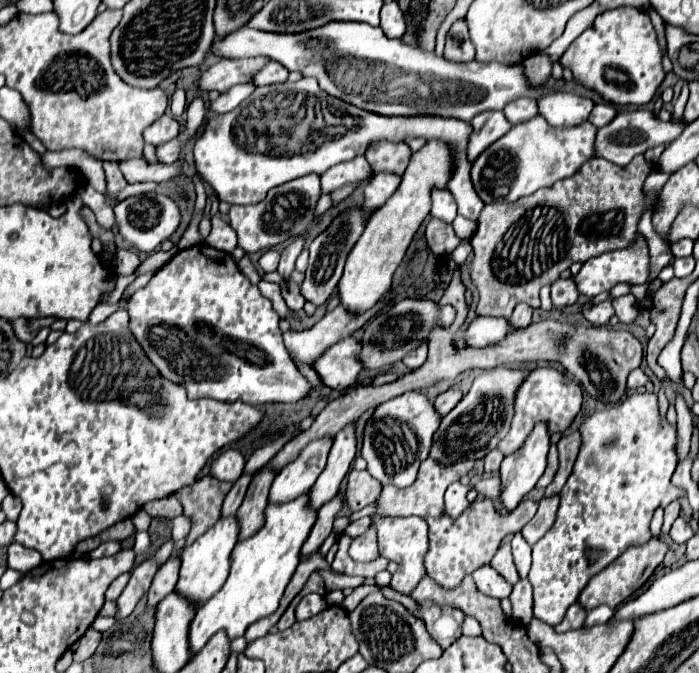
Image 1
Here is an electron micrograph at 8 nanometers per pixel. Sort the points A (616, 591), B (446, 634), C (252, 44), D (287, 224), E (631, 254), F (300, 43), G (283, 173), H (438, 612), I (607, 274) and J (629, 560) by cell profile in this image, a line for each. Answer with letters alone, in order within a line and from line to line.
A J
B H
C F
D
E I
G

